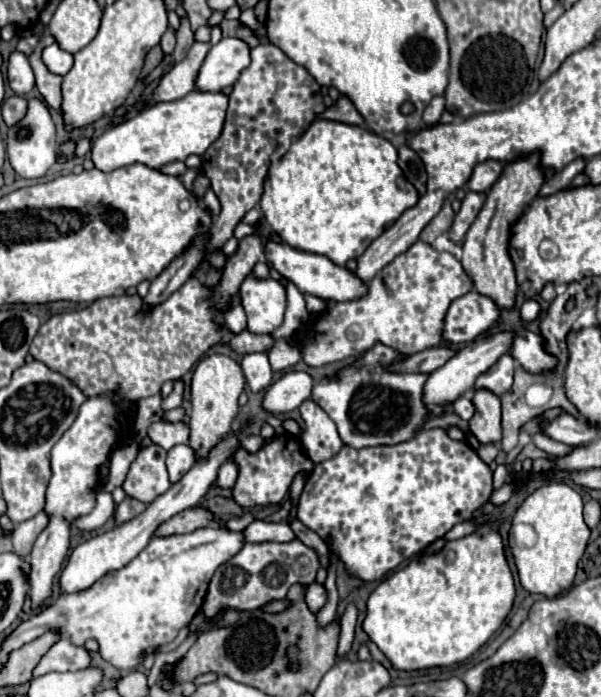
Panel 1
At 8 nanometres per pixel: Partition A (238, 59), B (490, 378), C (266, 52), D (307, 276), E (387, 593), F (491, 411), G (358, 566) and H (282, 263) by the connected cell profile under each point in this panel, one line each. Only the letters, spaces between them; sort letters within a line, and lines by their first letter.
A
B
C
D H
E
F
G

